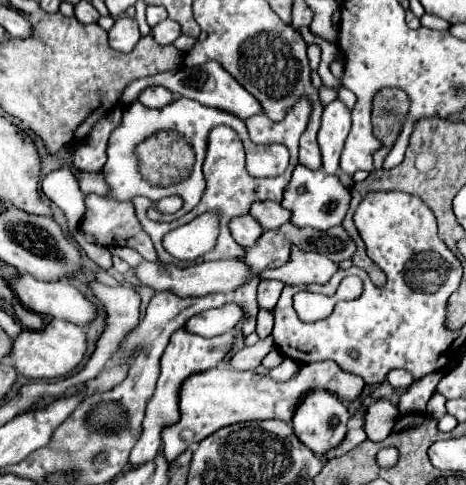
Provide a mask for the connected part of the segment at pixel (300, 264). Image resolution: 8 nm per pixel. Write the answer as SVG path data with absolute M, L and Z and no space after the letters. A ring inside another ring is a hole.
M293 247L291 259L277 269L269 269L261 273L261 279L279 279L285 285L299 285L299 283L327 283L331 275L337 271L337 263L329 261L325 255L299 251Z

